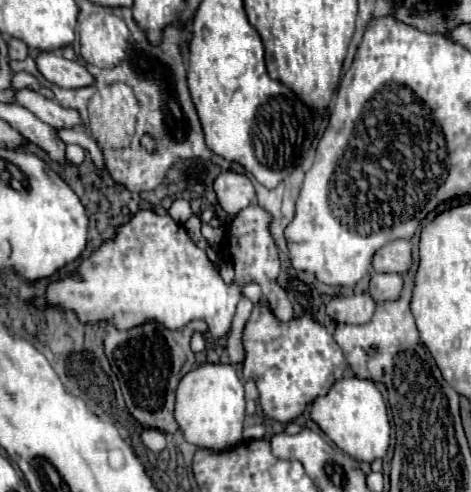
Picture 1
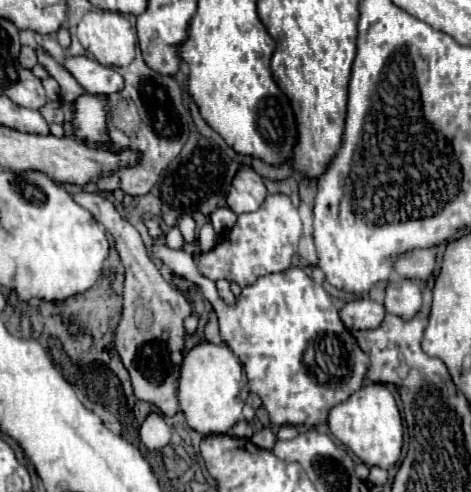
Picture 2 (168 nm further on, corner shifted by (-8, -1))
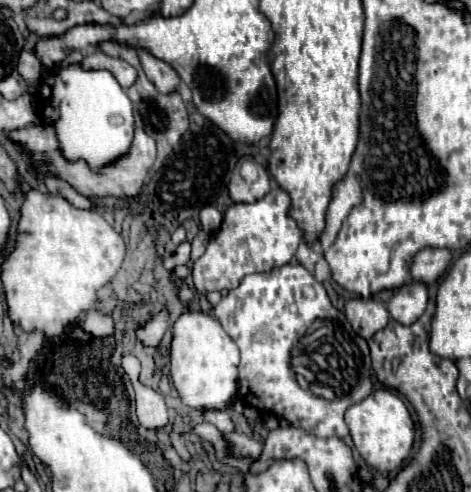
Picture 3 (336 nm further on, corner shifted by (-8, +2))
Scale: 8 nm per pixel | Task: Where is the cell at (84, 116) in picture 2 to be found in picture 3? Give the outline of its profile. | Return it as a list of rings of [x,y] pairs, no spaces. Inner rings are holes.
[[[80,63],[58,67],[42,79],[34,99],[42,123],[56,129],[64,159],[82,159],[92,171],[100,171],[130,151],[134,137],[132,101],[110,71],[84,69]]]

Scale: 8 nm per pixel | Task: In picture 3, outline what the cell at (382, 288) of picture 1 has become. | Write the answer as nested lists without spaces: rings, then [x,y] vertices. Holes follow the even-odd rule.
[[[406,283],[400,287],[394,297],[388,301],[390,315],[402,325],[412,325],[426,309],[428,291],[422,283]]]

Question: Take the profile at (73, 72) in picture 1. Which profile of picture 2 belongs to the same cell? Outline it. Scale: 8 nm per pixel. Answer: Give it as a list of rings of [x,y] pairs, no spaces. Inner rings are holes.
[[[74,56],[74,58],[66,58],[62,62],[62,66],[76,78],[76,82],[90,94],[114,94],[120,92],[124,82],[122,76],[108,68],[98,64],[96,60],[86,56]]]

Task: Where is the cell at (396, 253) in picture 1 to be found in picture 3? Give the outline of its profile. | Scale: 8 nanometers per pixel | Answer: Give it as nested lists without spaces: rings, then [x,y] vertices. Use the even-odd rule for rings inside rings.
[[[422,249],[412,261],[412,279],[420,283],[434,283],[448,267],[452,253],[448,249]]]

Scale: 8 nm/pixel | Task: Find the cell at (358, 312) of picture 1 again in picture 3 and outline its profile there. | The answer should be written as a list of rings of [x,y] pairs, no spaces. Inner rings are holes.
[[[350,299],[344,305],[344,313],[352,323],[352,329],[364,339],[370,339],[376,331],[384,329],[390,319],[386,305],[374,299]]]

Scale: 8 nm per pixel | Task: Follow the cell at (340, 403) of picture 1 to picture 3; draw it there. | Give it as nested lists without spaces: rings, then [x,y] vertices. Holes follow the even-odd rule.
[[[378,389],[370,393],[364,401],[352,405],[346,411],[346,423],[356,451],[374,471],[386,473],[398,469],[412,451],[414,433],[416,433],[414,421],[404,401],[390,389]]]

